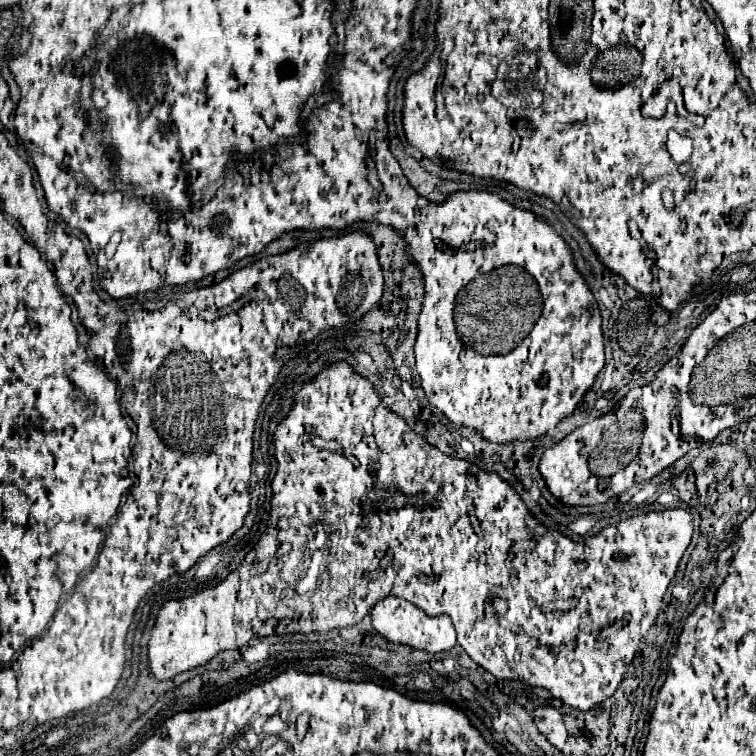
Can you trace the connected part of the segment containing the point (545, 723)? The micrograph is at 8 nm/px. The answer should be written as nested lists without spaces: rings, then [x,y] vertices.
[[[552,706],[536,708],[534,710],[534,724],[550,740],[550,744],[554,744],[556,748],[564,746],[564,742],[568,738],[568,732],[566,732],[560,710],[556,710]]]

